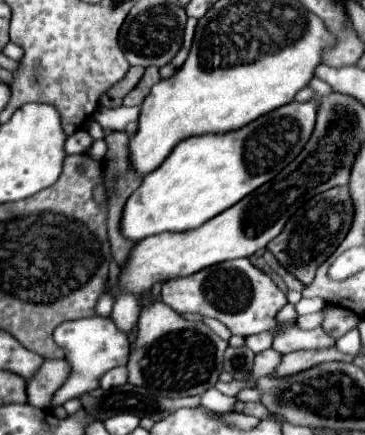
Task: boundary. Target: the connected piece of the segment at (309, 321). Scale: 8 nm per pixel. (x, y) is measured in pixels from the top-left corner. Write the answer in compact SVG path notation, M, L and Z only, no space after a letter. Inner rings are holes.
M323 312L307 314L307 316L301 316L301 318L299 318L299 326L301 326L301 328L305 328L305 330L309 330L309 328L319 326L319 324L321 324L321 320L323 320Z

